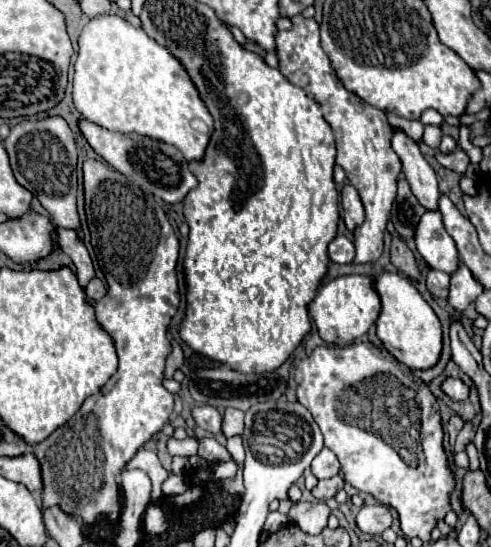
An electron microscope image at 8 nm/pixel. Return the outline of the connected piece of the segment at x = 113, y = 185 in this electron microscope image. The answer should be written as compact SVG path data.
M87 159L83 163L85 177L85 213L91 231L91 245L95 249L101 271L107 281L107 295L95 305L95 317L103 331L107 331L115 343L119 369L115 381L107 385L107 389L99 391L99 397L89 397L63 427L55 429L45 441L33 447L33 455L41 465L41 505L53 507L59 505L63 513L81 519L85 525L93 525L97 521L119 521L123 511L123 495L119 489L117 475L125 469L125 465L133 459L133 455L163 429L169 421L173 409L173 395L161 385L165 359L171 353L171 343L165 333L171 317L179 307L179 285L175 275L175 265L179 257L179 241L169 225L159 201L151 195L145 195L141 189L133 187L129 179L109 167L103 161Z

